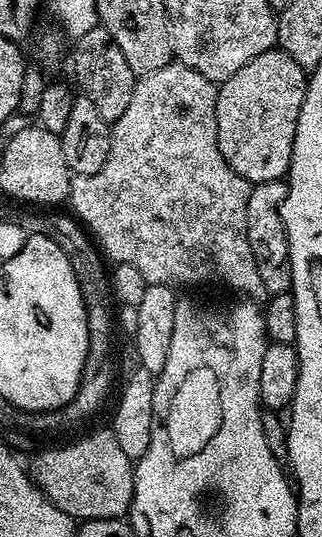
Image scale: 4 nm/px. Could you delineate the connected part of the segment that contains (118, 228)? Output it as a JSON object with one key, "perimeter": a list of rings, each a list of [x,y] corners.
{"perimeter":[[[179,61],[167,63],[159,72],[140,75],[134,81],[131,92],[131,104],[111,126],[111,152],[107,156],[107,164],[99,168],[99,172],[88,176],[77,176],[70,184],[68,205],[73,205],[72,213],[82,227],[95,239],[96,245],[103,251],[110,263],[131,264],[131,268],[139,268],[143,272],[146,283],[151,286],[226,286],[234,290],[237,296],[249,300],[261,300],[266,297],[263,280],[259,280],[259,268],[255,268],[255,256],[251,256],[251,244],[247,244],[247,200],[251,196],[253,186],[243,176],[239,176],[223,160],[223,152],[219,152],[219,128],[217,127],[217,86],[207,80],[207,76],[199,76],[195,68],[187,68]]]}

